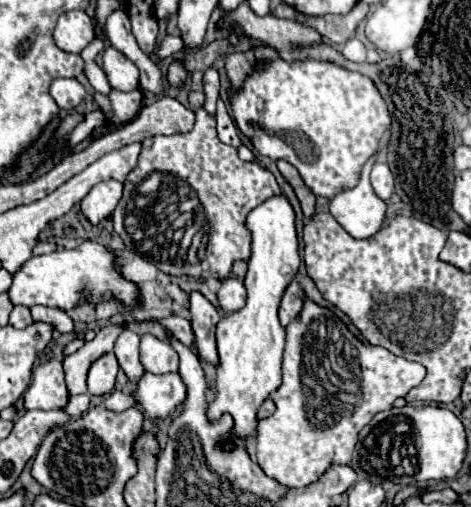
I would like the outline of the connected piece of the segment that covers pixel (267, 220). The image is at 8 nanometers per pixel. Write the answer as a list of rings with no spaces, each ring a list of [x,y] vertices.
[[[284,194],[272,196],[260,206],[256,206],[248,216],[246,216],[246,228],[252,232],[252,256],[248,258],[248,274],[244,278],[246,286],[246,304],[238,312],[232,312],[224,316],[218,326],[216,326],[216,340],[218,340],[218,354],[220,354],[220,364],[216,368],[216,386],[218,386],[218,396],[216,400],[210,402],[208,408],[208,418],[218,420],[224,412],[232,414],[236,426],[234,432],[242,440],[246,436],[256,436],[256,410],[258,406],[282,384],[282,352],[284,352],[284,328],[278,320],[278,306],[282,300],[284,290],[288,284],[294,280],[298,266],[300,266],[300,254],[298,254],[298,236],[296,236],[296,214],[292,204]]]

